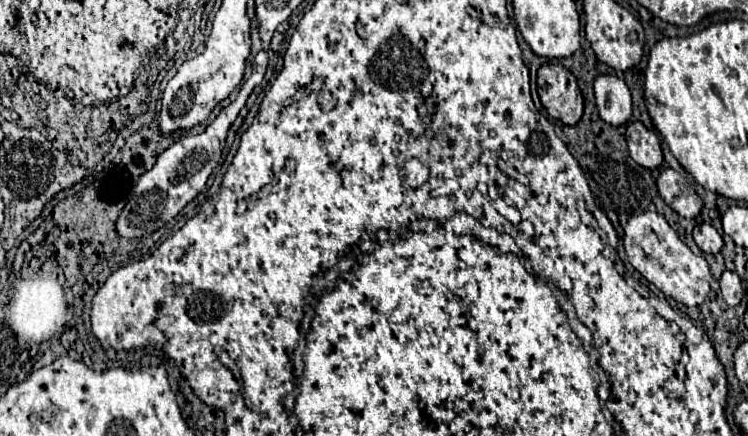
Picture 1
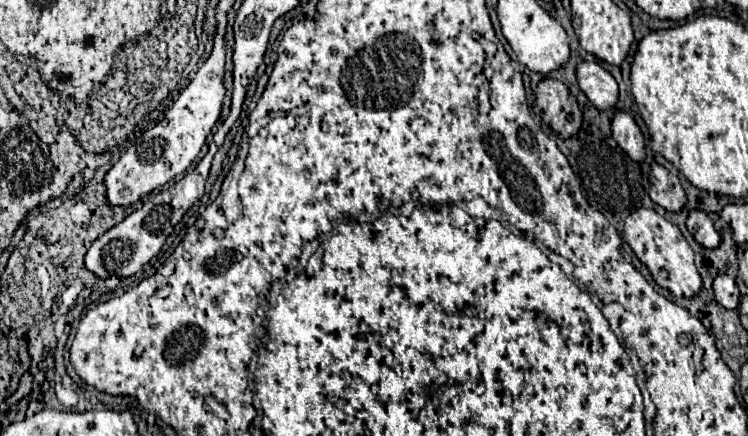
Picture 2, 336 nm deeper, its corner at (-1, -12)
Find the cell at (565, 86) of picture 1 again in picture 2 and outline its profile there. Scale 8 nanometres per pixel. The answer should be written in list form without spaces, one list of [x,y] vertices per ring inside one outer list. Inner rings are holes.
[[[544,78],[536,86],[536,106],[540,108],[542,120],[560,136],[570,138],[580,130],[583,112],[576,98],[560,80]]]

